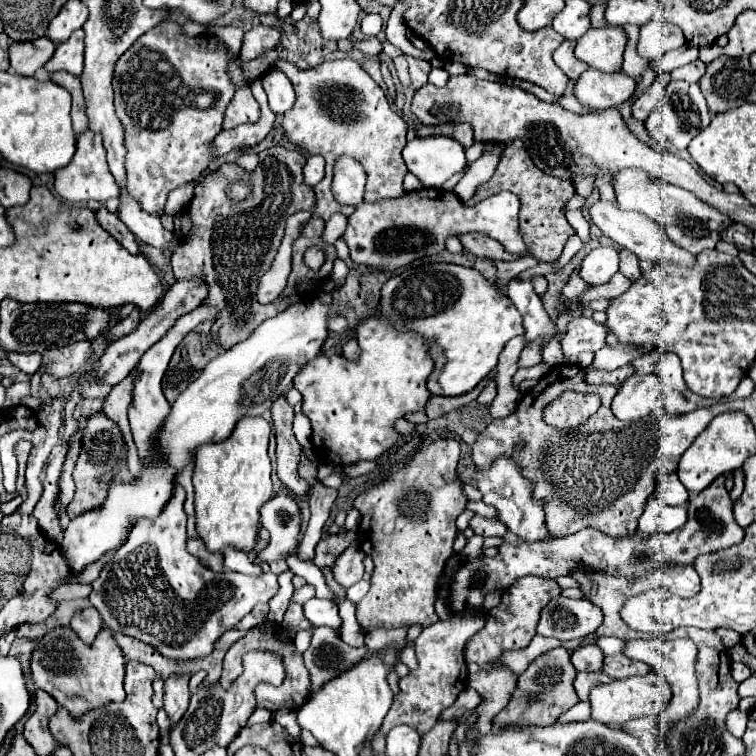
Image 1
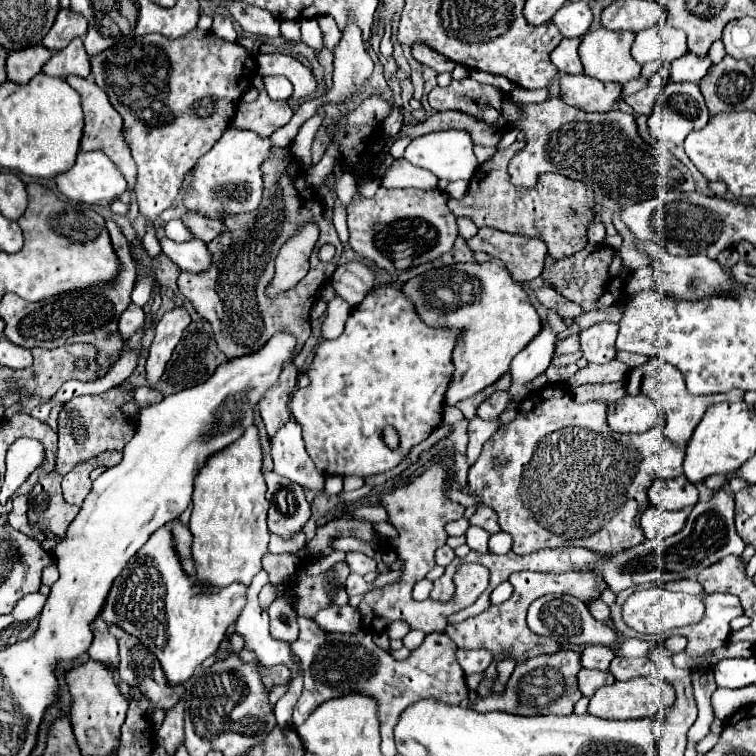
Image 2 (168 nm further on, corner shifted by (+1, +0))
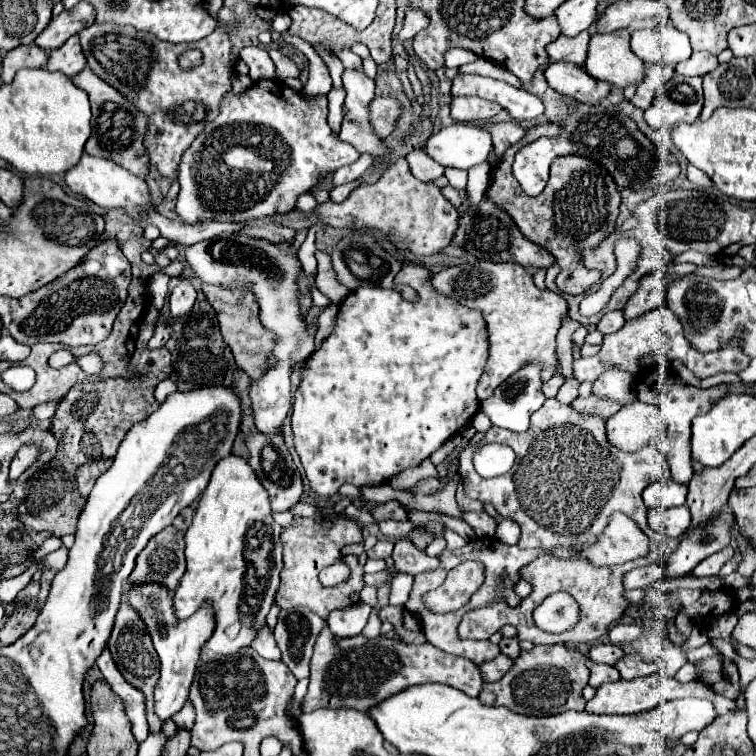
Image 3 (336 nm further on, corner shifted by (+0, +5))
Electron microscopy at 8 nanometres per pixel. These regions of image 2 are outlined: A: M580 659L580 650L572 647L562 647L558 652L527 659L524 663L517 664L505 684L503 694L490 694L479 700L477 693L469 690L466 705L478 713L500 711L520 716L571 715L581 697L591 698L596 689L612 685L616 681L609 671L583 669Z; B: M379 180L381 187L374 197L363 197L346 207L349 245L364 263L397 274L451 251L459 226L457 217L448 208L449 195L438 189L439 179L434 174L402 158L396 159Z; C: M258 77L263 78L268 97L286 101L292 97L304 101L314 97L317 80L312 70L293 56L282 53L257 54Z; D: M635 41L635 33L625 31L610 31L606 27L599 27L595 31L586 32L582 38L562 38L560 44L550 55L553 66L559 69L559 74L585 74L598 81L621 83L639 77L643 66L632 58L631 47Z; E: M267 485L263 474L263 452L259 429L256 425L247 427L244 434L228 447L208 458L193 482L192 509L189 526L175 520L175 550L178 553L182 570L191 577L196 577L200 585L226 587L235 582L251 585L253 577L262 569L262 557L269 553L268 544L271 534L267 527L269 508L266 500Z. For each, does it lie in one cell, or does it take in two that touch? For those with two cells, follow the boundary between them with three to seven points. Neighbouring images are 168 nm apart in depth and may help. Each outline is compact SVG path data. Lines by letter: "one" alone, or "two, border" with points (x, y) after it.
A: two, border (582, 668), (576, 675), (577, 687), (582, 696)
B: two, border (381, 186), (386, 188), (437, 188)
C: two, border (262, 77), (264, 75), (282, 75), (292, 86), (292, 96)
D: two, border (581, 38), (577, 53), (583, 73)
E: two, border (189, 526), (188, 529), (192, 536), (190, 550), (196, 576)

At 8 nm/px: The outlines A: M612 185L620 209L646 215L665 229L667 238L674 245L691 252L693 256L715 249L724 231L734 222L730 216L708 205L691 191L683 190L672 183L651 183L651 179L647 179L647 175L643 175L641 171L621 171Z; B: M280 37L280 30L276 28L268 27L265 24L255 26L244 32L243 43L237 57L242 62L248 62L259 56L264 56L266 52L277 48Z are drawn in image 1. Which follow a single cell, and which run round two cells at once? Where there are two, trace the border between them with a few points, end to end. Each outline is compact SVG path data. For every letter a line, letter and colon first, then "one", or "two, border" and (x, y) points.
A: one
B: one

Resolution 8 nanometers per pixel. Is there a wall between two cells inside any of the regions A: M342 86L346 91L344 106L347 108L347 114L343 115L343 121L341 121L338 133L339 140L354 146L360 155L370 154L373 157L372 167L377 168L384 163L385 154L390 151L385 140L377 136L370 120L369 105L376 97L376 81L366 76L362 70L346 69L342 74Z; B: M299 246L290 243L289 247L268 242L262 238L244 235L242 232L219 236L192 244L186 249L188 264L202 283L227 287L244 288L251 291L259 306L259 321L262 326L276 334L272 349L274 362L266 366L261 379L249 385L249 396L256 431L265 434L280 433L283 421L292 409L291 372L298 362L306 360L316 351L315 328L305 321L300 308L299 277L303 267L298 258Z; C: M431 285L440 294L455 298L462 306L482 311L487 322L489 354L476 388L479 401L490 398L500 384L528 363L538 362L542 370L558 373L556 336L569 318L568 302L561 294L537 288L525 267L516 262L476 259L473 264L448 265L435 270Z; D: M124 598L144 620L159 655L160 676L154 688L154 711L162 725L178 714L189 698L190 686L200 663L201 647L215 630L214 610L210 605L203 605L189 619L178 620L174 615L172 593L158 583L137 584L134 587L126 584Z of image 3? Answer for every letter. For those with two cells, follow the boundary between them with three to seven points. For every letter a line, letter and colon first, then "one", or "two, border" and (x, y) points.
A: one
B: one
C: one
D: one

